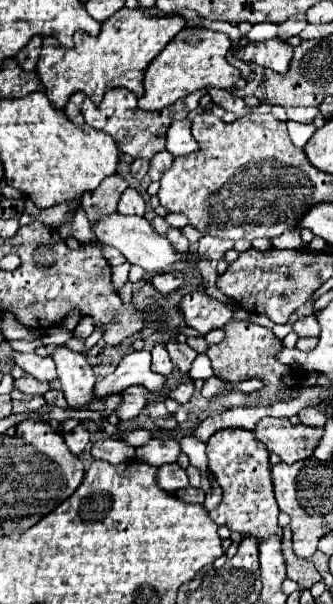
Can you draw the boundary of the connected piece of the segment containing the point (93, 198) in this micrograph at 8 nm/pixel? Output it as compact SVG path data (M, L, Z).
M116 173L116 177L106 177L100 187L96 189L96 193L86 193L80 201L82 209L88 215L90 223L100 221L104 215L112 215L116 213L118 207L118 197L124 193L126 189L126 181L120 173Z

